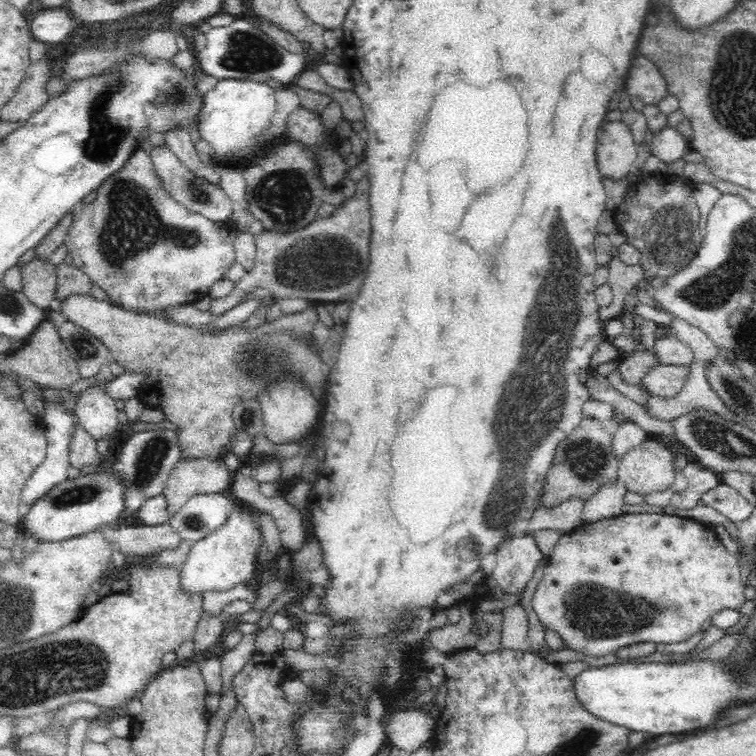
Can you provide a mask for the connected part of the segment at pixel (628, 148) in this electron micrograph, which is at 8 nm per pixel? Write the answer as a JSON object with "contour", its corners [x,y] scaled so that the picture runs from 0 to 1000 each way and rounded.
{"contour":[[[800,157],[790,175],[791,221],[798,234],[810,237],[824,235],[837,220],[843,209],[841,188],[833,168],[821,157],[811,161]]]}

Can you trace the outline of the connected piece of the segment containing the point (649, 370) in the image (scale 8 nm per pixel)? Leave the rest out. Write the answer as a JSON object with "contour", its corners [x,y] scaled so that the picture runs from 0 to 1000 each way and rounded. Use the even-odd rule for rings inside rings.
{"contour":[[[866,481],[854,484],[845,511],[862,522],[889,524],[889,521],[899,519],[911,492],[913,488],[909,483]]]}

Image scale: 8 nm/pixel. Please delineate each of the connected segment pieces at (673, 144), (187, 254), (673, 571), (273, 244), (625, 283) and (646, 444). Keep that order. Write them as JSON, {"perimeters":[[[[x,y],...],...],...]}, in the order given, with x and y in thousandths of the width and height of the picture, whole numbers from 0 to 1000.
{"perimeters":[[[[881,165],[864,175],[862,205],[880,216],[894,213],[910,198],[910,185],[894,171]]],[[[188,197],[183,198],[172,214],[167,217],[165,222],[161,222],[159,228],[146,233],[132,247],[130,259],[123,269],[104,270],[97,278],[97,294],[83,317],[85,325],[89,328],[90,336],[97,341],[97,351],[106,356],[111,362],[115,362],[122,370],[122,374],[136,382],[146,390],[146,396],[156,403],[165,406],[167,410],[177,410],[187,413],[201,413],[212,405],[220,405],[220,402],[233,401],[251,401],[258,396],[270,393],[276,382],[290,370],[295,370],[304,357],[307,349],[312,349],[312,329],[311,317],[313,312],[315,302],[312,296],[304,291],[288,292],[287,290],[278,290],[265,282],[257,282],[246,274],[228,263],[222,254],[216,249],[214,241],[206,231],[200,206],[196,206]]],[[[840,676],[831,680],[821,679],[810,685],[799,685],[788,690],[771,690],[767,696],[754,702],[750,708],[743,708],[733,721],[731,729],[724,741],[717,765],[709,775],[709,780],[701,794],[701,802],[714,819],[717,827],[729,835],[738,836],[747,848],[747,856],[769,861],[771,865],[786,869],[796,869],[813,861],[820,854],[828,854],[836,851],[865,849],[894,851],[909,847],[923,835],[937,816],[942,817],[948,807],[955,802],[972,804],[976,807],[987,796],[984,776],[976,765],[976,747],[974,747],[974,733],[964,731],[960,724],[950,716],[940,696],[930,697],[926,690],[918,687],[902,685],[888,676],[881,680],[880,676]]],[[[481,233],[476,241],[472,241],[474,251],[471,251],[471,259],[466,265],[459,265],[451,272],[447,272],[439,284],[415,291],[402,304],[394,304],[394,308],[381,310],[381,312],[351,307],[343,316],[337,316],[340,327],[335,352],[302,392],[278,397],[278,407],[274,411],[282,418],[288,418],[299,413],[302,407],[307,407],[310,402],[317,401],[327,388],[333,388],[340,380],[352,382],[362,390],[370,390],[373,396],[398,393],[399,396],[407,396],[410,399],[430,401],[463,399],[466,396],[471,396],[483,373],[489,349],[488,325],[492,311],[492,278],[489,269],[487,270],[487,239],[488,233]]],[[[817,336],[807,343],[803,353],[806,357],[803,369],[812,386],[812,394],[807,405],[792,405],[788,410],[788,422],[794,427],[824,417],[831,388],[837,386],[843,376],[852,373],[854,365],[848,345],[841,349],[828,349]]],[[[854,577],[844,587],[831,590],[819,608],[819,630],[831,648],[853,651],[881,647],[892,634],[892,603],[881,586],[866,577]]]]}

